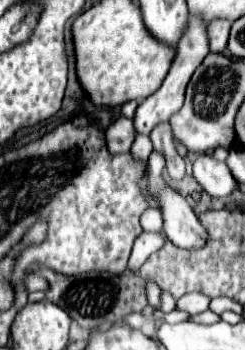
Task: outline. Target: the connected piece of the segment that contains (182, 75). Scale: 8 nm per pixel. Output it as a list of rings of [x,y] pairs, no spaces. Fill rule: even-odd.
[[[189,17],[189,31],[185,33],[185,39],[181,39],[181,43],[179,43],[177,55],[175,55],[175,59],[171,63],[171,69],[169,69],[165,81],[161,83],[161,87],[153,95],[149,95],[145,101],[141,101],[139,107],[137,107],[137,111],[135,111],[133,125],[135,125],[135,131],[139,135],[149,135],[153,131],[153,127],[157,127],[161,123],[167,123],[169,117],[181,109],[183,95],[185,95],[185,87],[187,87],[193,71],[199,67],[201,59],[207,53],[209,53],[209,43],[207,43],[207,37],[205,37],[205,27],[203,27],[201,19]]]

